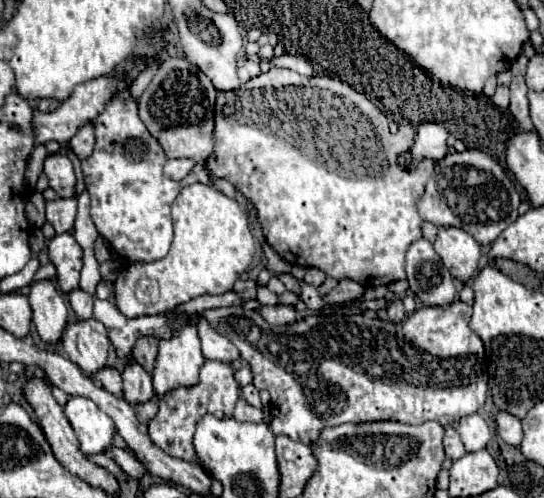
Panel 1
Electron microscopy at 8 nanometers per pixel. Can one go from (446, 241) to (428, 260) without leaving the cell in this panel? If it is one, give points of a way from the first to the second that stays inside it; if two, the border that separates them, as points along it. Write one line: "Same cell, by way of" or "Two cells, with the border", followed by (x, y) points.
Two cells, with the border (433, 243), (435, 252), (441, 257), (445, 268), (449, 269), (451, 276), (457, 283)

